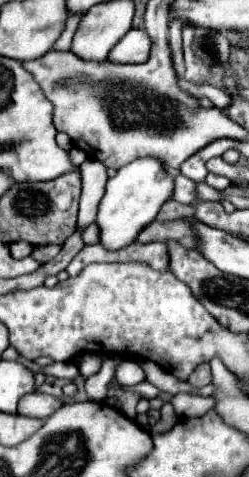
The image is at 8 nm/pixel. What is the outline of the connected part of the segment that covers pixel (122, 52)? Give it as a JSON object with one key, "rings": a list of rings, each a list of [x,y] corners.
{"rings":[[[130,28],[118,40],[118,44],[108,52],[106,60],[114,64],[138,64],[138,62],[146,62],[148,52],[150,52],[150,38],[146,36],[146,32],[138,28]]]}

